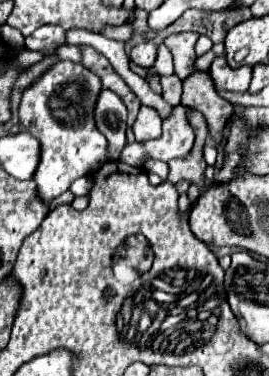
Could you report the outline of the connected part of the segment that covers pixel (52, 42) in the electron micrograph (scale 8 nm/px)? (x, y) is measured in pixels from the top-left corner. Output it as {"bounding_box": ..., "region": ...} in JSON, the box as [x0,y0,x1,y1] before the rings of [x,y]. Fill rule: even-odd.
{"bounding_box":[25,25,67,57],"region":[[[45,25],[41,29],[37,29],[35,33],[31,33],[27,39],[25,39],[25,45],[27,49],[31,51],[39,51],[43,53],[45,57],[53,57],[57,53],[57,49],[61,45],[67,43],[67,35],[63,29],[59,27],[53,27],[53,25]]]}

